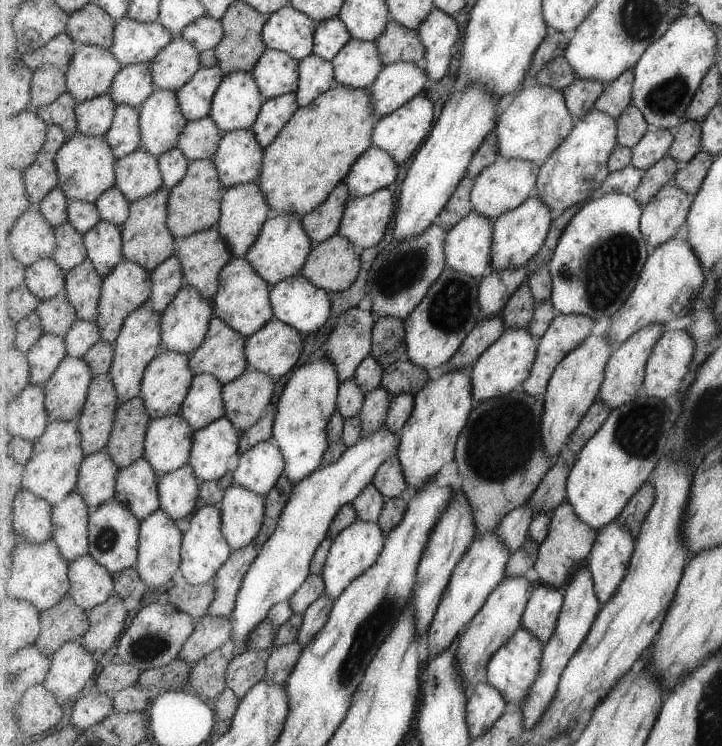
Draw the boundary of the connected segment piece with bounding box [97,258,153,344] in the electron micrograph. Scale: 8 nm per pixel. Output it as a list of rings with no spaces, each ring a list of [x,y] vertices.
[[[123,259],[123,262],[120,262],[117,268],[104,278],[97,322],[102,332],[102,338],[111,344],[115,344],[122,333],[126,318],[138,308],[149,303],[152,290],[152,272],[134,260]]]

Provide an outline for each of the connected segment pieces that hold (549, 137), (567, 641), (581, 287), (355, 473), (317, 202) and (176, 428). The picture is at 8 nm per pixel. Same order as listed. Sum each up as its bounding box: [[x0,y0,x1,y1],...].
[[494,84,576,165],[521,565,603,730],[548,193,651,320],[233,416,399,654],[259,83,379,216],[146,414,195,474]]

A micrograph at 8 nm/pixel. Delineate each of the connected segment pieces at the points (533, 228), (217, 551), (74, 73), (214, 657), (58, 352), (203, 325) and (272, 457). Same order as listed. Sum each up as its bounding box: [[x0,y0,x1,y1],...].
[[492,198,554,271],[182,505,234,585],[65,43,123,103],[190,649,228,700],[29,333,68,387],[162,285,215,355],[233,440,286,497]]

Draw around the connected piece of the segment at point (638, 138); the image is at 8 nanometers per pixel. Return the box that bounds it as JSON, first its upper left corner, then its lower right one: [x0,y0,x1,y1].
[618,106,652,149]

